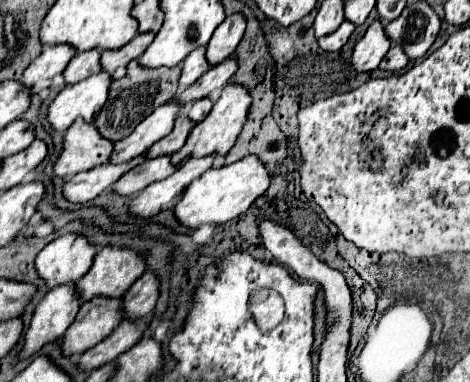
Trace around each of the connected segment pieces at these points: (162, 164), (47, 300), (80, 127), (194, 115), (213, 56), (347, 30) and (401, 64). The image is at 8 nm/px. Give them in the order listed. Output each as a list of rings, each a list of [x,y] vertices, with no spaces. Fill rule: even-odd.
[[[160,156],[160,158],[150,158],[144,160],[144,164],[138,164],[136,168],[132,168],[130,172],[126,172],[116,184],[112,184],[112,190],[122,194],[122,196],[134,196],[140,190],[144,190],[146,186],[150,186],[156,180],[162,180],[166,176],[170,176],[172,172],[176,172],[184,162],[180,162],[178,166],[172,164],[170,156]]]
[[[60,284],[52,288],[36,306],[30,328],[24,336],[24,348],[18,358],[38,352],[44,344],[58,340],[74,322],[82,302],[76,284]]]
[[[76,120],[66,130],[64,150],[54,164],[56,176],[74,176],[82,170],[90,170],[110,160],[114,150],[114,142],[106,140],[94,124],[84,120]]]
[[[202,98],[202,100],[196,100],[190,108],[188,108],[188,118],[194,120],[194,122],[202,122],[204,116],[208,116],[208,112],[212,110],[212,100],[210,98]]]
[[[230,14],[222,24],[218,24],[216,32],[212,34],[212,40],[208,42],[208,52],[206,52],[210,66],[228,58],[238,48],[244,36],[244,28],[246,28],[246,18],[242,14]]]
[[[344,20],[336,32],[326,34],[326,36],[322,36],[322,38],[318,40],[320,48],[326,50],[326,52],[336,52],[336,50],[340,50],[340,48],[348,42],[348,38],[350,38],[350,34],[354,32],[354,28],[356,28],[354,24],[350,24],[348,20]]]
[[[392,46],[388,50],[388,56],[384,56],[384,60],[380,62],[380,68],[398,72],[398,70],[406,68],[408,64],[410,64],[410,58],[406,56],[406,52],[402,52],[402,46]]]

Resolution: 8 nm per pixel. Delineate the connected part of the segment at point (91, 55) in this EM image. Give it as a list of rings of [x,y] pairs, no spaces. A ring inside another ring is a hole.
[[[92,48],[88,52],[78,52],[68,68],[64,70],[64,78],[66,78],[66,84],[76,84],[88,76],[94,76],[102,70],[102,64],[100,64],[100,48]]]

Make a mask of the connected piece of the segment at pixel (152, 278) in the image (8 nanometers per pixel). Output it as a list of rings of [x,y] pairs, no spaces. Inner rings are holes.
[[[147,270],[124,296],[126,318],[134,320],[148,316],[154,310],[158,296],[160,296],[160,278],[156,276],[154,270]]]

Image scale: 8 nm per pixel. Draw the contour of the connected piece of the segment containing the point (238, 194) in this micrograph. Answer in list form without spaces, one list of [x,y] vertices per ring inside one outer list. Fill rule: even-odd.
[[[250,154],[234,164],[210,168],[208,172],[204,172],[198,180],[194,180],[186,188],[180,204],[176,204],[174,208],[174,214],[188,228],[200,228],[202,224],[210,224],[210,222],[214,224],[228,222],[240,216],[242,212],[246,212],[250,204],[270,188],[270,184],[272,184],[272,174],[268,166],[256,154]]]

